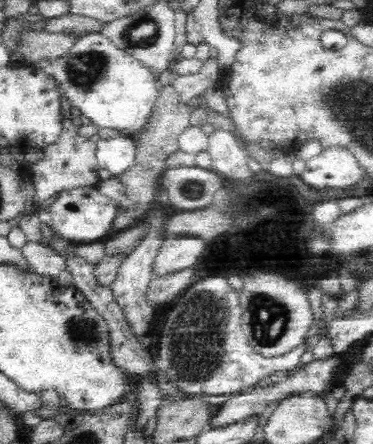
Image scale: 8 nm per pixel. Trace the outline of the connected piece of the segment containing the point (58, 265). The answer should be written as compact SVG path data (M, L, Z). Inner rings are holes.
M38 242L24 244L20 248L20 253L32 273L55 279L58 274L66 270L64 259L60 259L60 256L49 247L38 244Z

